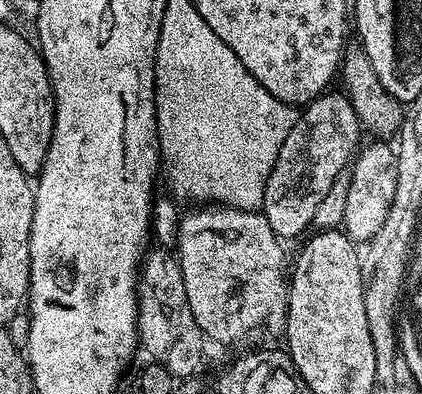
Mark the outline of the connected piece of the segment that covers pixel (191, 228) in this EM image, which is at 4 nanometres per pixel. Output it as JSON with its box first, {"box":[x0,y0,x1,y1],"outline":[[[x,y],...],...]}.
{"box":[175,204,289,346],"outline":[[[205,204],[193,209],[197,210],[180,219],[175,254],[181,265],[187,303],[204,337],[210,343],[222,342],[229,346],[260,330],[280,331],[285,325],[285,311],[289,305],[287,262],[285,266],[282,239],[277,237],[271,224],[267,224],[264,213],[220,204]]]}

